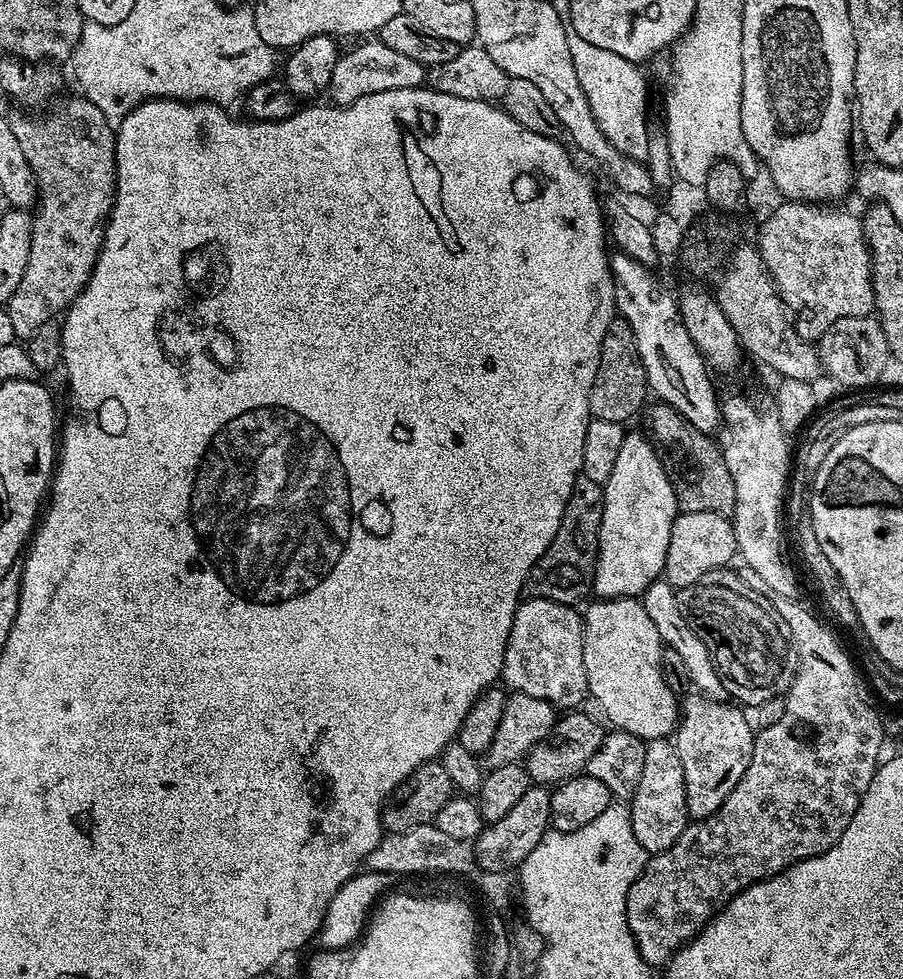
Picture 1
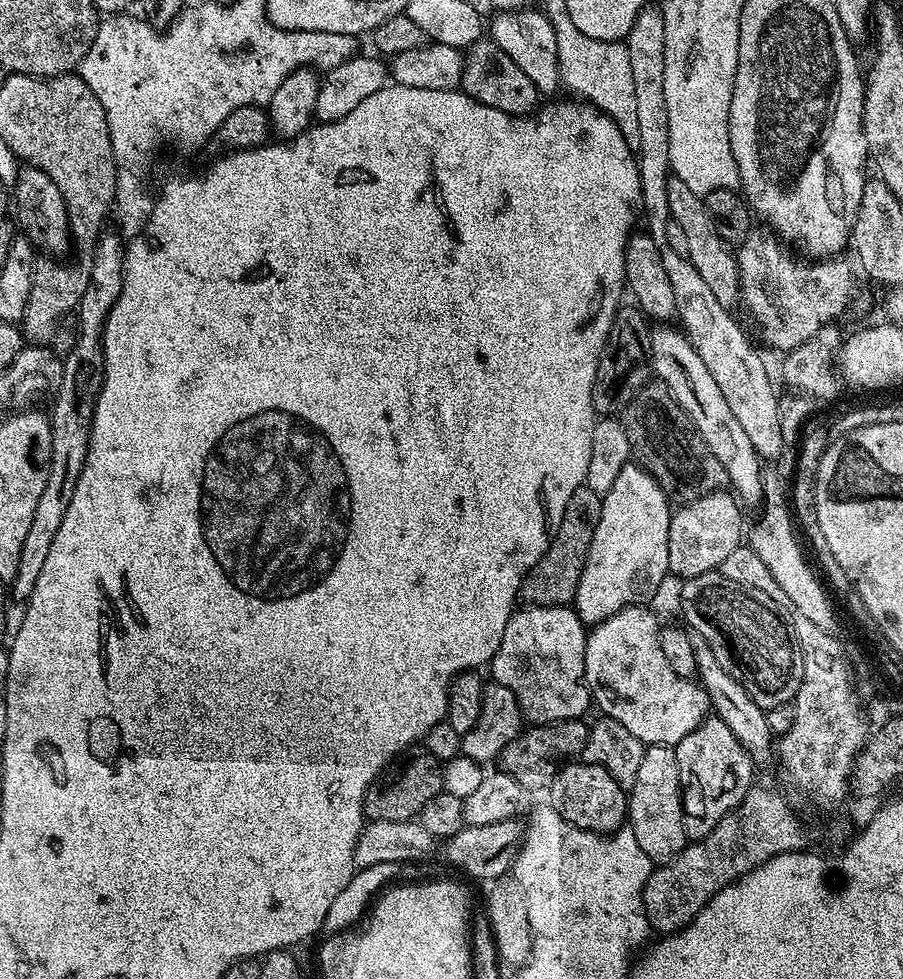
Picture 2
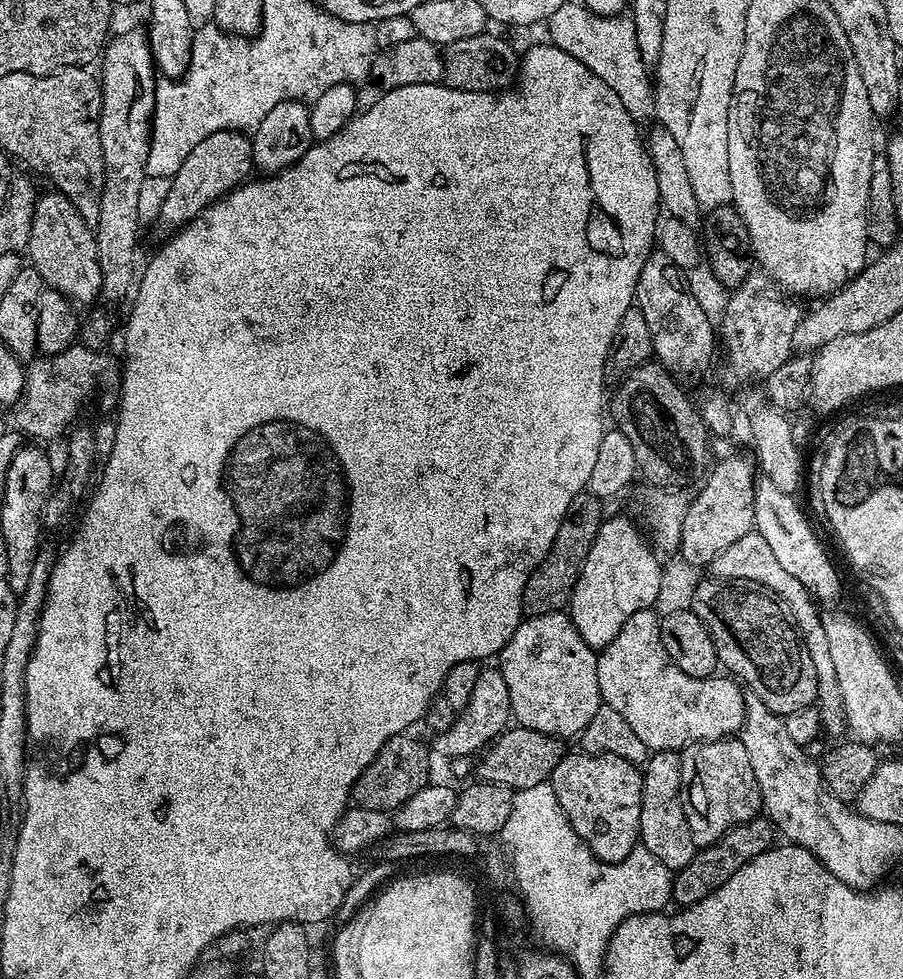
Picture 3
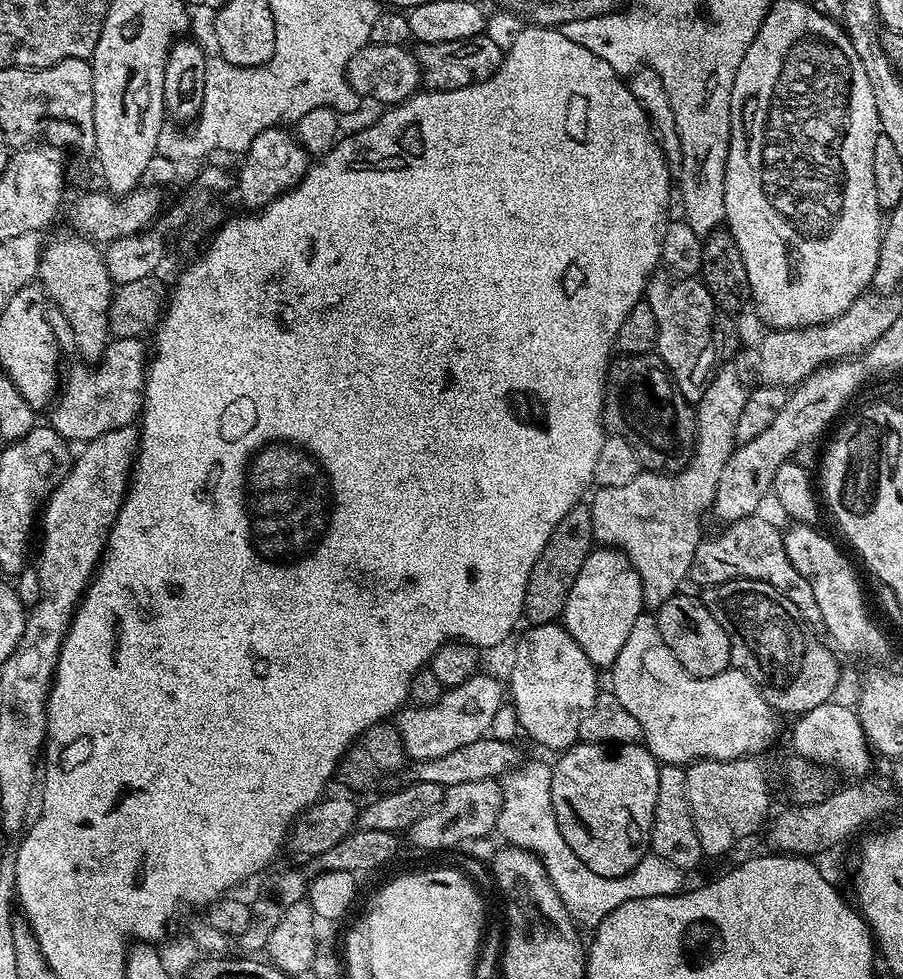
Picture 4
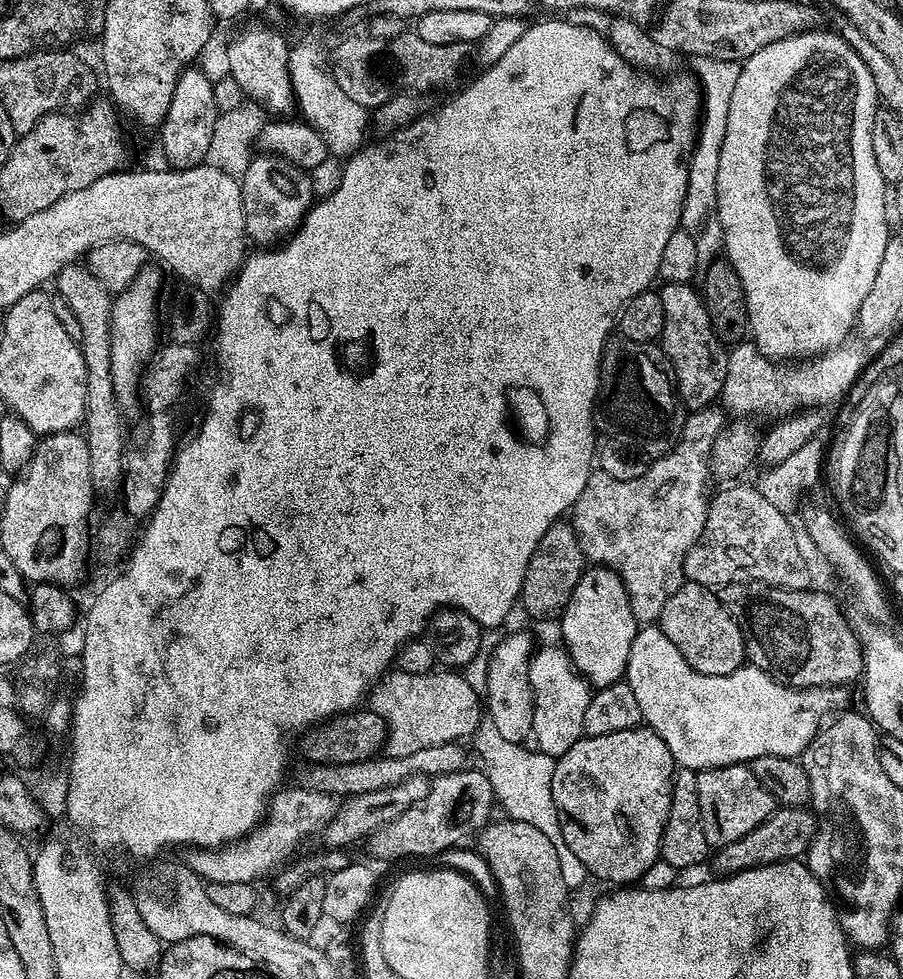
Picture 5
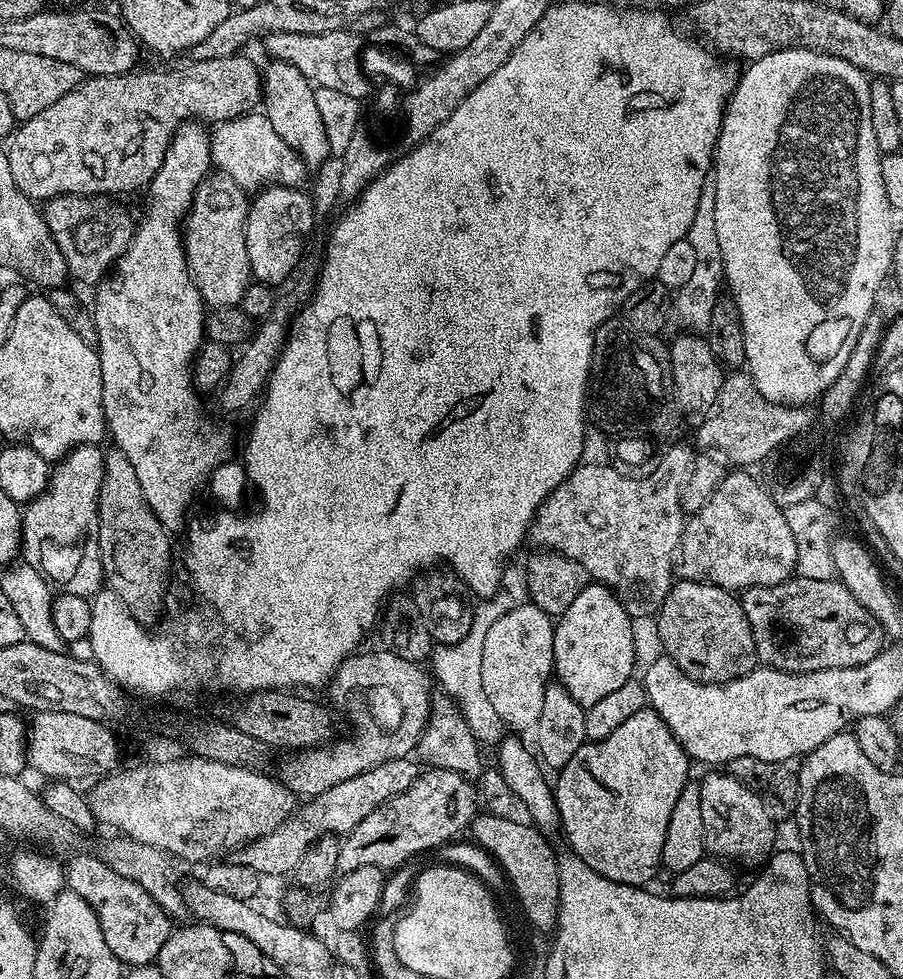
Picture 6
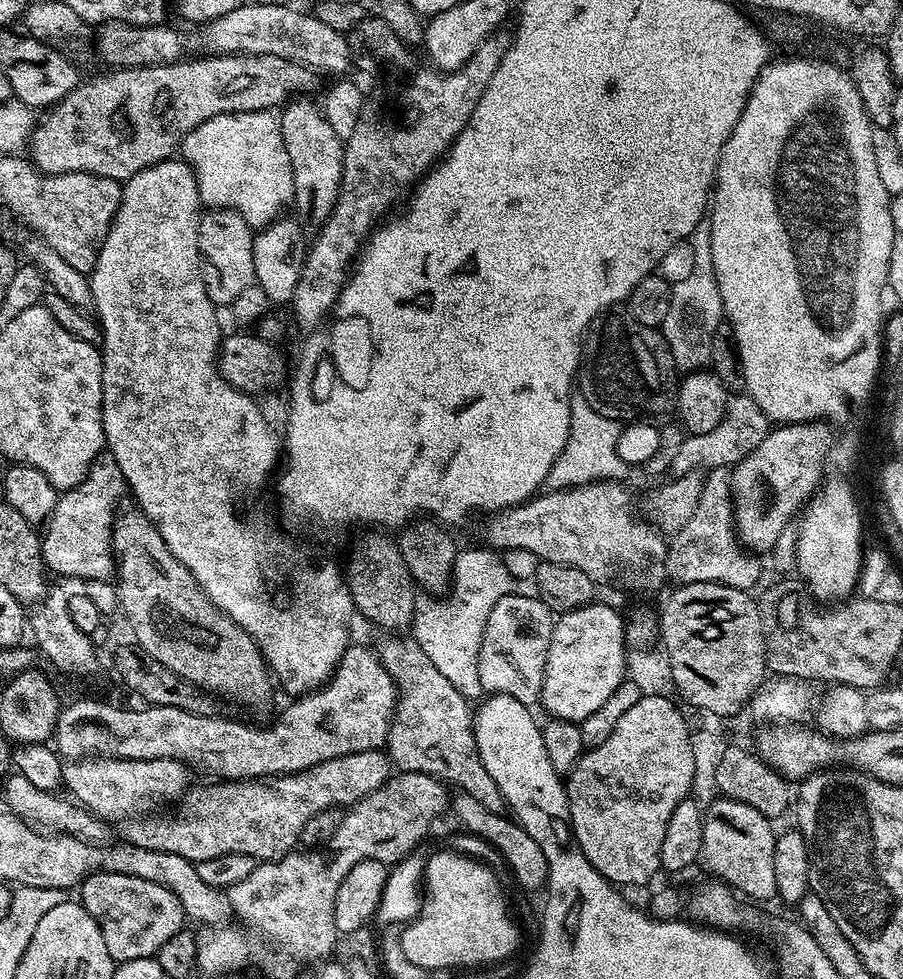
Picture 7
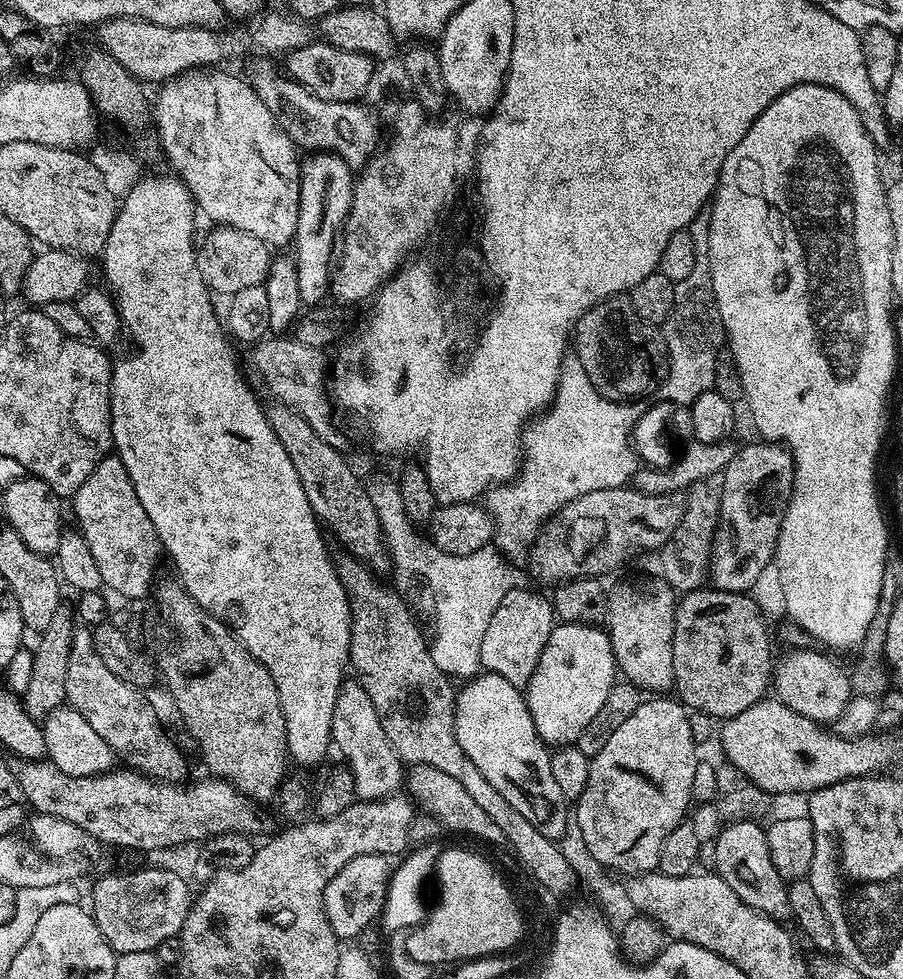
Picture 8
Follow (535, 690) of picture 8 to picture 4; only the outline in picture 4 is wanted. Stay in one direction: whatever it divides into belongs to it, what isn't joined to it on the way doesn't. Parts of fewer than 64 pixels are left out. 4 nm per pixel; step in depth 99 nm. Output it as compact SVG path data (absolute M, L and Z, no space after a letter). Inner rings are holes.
M596 546L588 553L586 562L582 562L582 570L578 570L574 586L570 586L570 598L566 598L562 623L570 638L582 646L592 665L597 670L608 670L630 635L630 626L638 622L644 611L638 570L634 570L623 552L607 546Z

